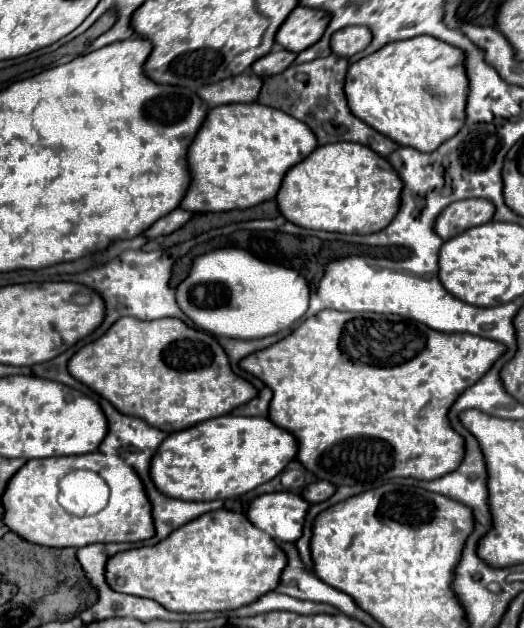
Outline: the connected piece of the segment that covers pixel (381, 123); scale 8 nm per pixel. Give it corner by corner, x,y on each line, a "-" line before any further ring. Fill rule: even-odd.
428,35
388,43
384,49
350,65
346,97
352,113
382,135
424,153
436,151
466,121
466,55
458,47
-
414,83
438,83
442,99
436,101
422,89
414,89

